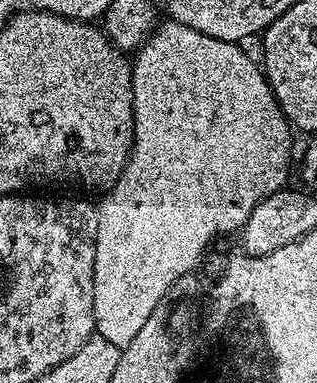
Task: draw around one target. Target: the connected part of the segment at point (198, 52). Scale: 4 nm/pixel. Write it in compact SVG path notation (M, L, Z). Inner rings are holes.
M168 20L167 25L160 24L151 36L139 46L133 57L131 67L131 86L133 87L133 123L135 139L131 142L131 157L127 161L123 174L117 179L112 189L106 190L98 202L99 226L95 240L95 258L93 259L93 315L95 316L95 333L109 339L122 351L126 345L133 343L141 327L162 305L167 292L198 263L203 257L210 241L223 237L226 233L238 234L250 217L250 213L267 196L284 188L288 184L287 172L291 169L291 141L293 135L284 128L284 116L280 116L278 104L271 90L271 84L249 54L243 50L242 44L233 41L213 39L209 35L201 35L201 31L193 31L193 27L185 27L181 23Z

